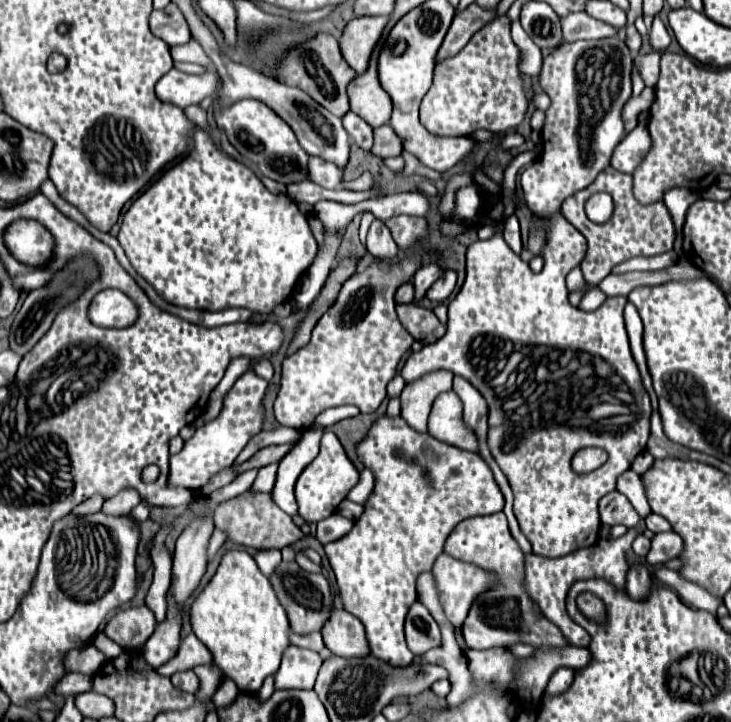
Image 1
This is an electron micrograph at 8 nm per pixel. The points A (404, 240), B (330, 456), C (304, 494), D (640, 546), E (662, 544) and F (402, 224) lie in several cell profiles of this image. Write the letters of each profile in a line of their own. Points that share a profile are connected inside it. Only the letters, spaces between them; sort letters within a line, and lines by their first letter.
A F
B C
D
E

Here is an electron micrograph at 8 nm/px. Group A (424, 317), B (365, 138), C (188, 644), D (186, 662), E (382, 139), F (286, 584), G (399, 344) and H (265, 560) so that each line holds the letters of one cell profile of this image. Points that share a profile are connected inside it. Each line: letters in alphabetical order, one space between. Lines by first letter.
A
B
C D
E
F
G
H

